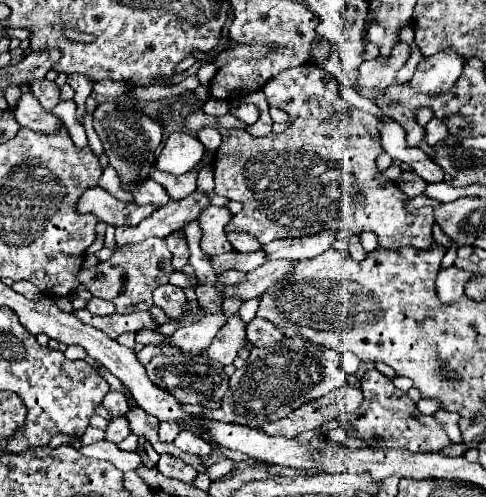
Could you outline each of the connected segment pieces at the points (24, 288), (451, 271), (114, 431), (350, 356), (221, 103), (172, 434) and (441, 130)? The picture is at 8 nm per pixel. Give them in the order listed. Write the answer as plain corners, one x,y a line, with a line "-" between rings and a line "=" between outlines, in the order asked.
29,281
14,282
11,287
14,291
32,301
36,301
43,296
42,292
=
448,267
444,271
440,271
438,279
436,279
436,289
438,289
438,297
442,303
454,303
456,299
460,299
464,295
464,279
470,273
458,267
=
116,417
110,421
110,425
106,427
106,441
112,441
112,443
120,443
124,441
126,437
130,435
130,429
128,429
128,421
126,417
=
344,353
342,355
342,369
346,371
346,375
354,375
360,369
360,359
354,357
354,353
=
209,99
202,110
209,115
221,117
229,112
228,101
221,99
=
160,423
160,441
166,441
166,443
172,443
176,439
176,435
180,433
178,425
170,425
170,423
=
432,119
432,121
426,125
426,135
428,135
428,141
442,141
442,139
448,137
448,129
444,127
442,121

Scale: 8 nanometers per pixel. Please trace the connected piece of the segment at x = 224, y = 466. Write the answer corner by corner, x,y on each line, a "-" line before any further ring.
226,459
208,467
206,474
211,481
214,481
226,475
234,467
236,467
236,463
230,459

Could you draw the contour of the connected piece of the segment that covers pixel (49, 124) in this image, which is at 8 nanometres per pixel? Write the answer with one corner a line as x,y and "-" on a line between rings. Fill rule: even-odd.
32,91
22,95
18,105
12,109
12,115
20,123
20,127
28,127
40,133
56,133
60,127
64,127
64,123
58,117
50,115
42,109
42,105
38,105
38,99

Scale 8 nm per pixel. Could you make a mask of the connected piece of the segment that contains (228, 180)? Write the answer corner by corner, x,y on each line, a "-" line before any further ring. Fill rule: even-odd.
298,65
272,77
262,91
271,107
280,108
290,115
292,125
284,133
270,133
268,137
252,137
240,129
220,129
224,141
212,163
216,193
242,203
242,211
232,215
226,225
226,233
250,233
264,245
284,237
304,237
326,229
348,229
354,233
374,231
384,249
398,249
402,245
416,249
432,247
432,207
422,207
416,213
404,211
404,193
376,167
376,157
384,153
378,133
380,121
370,113
342,105
346,101
340,97
340,85
332,73
316,65

